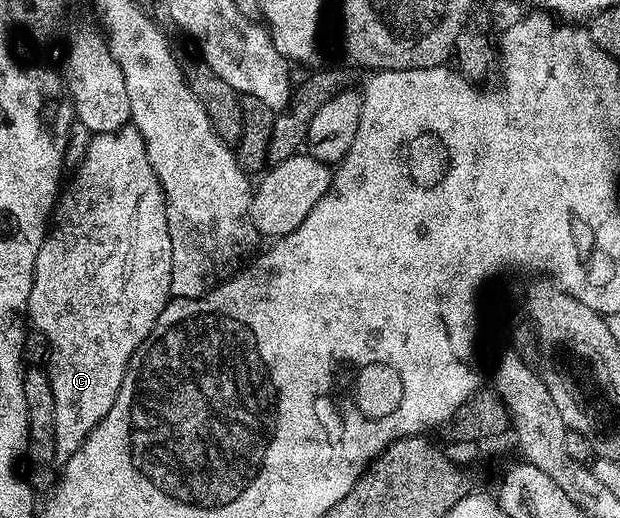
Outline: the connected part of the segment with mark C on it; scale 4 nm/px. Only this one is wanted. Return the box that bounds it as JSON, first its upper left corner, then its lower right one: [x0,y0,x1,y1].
[27,123,173,462]

